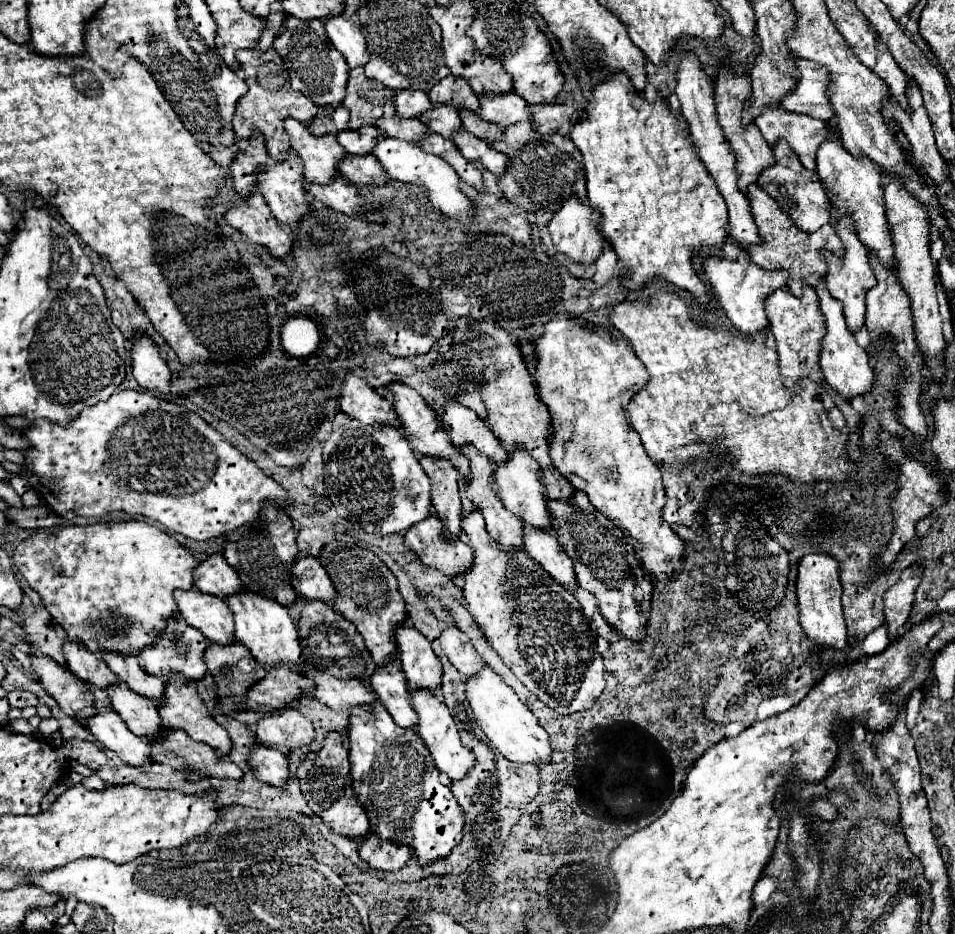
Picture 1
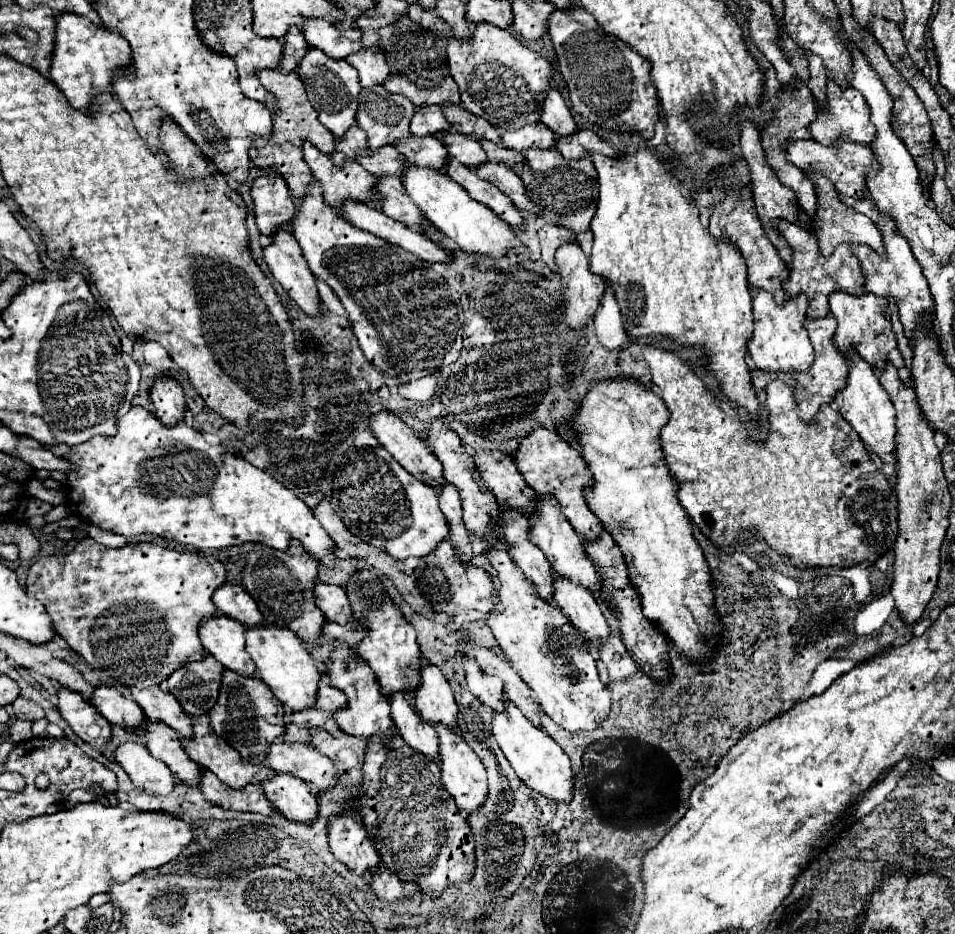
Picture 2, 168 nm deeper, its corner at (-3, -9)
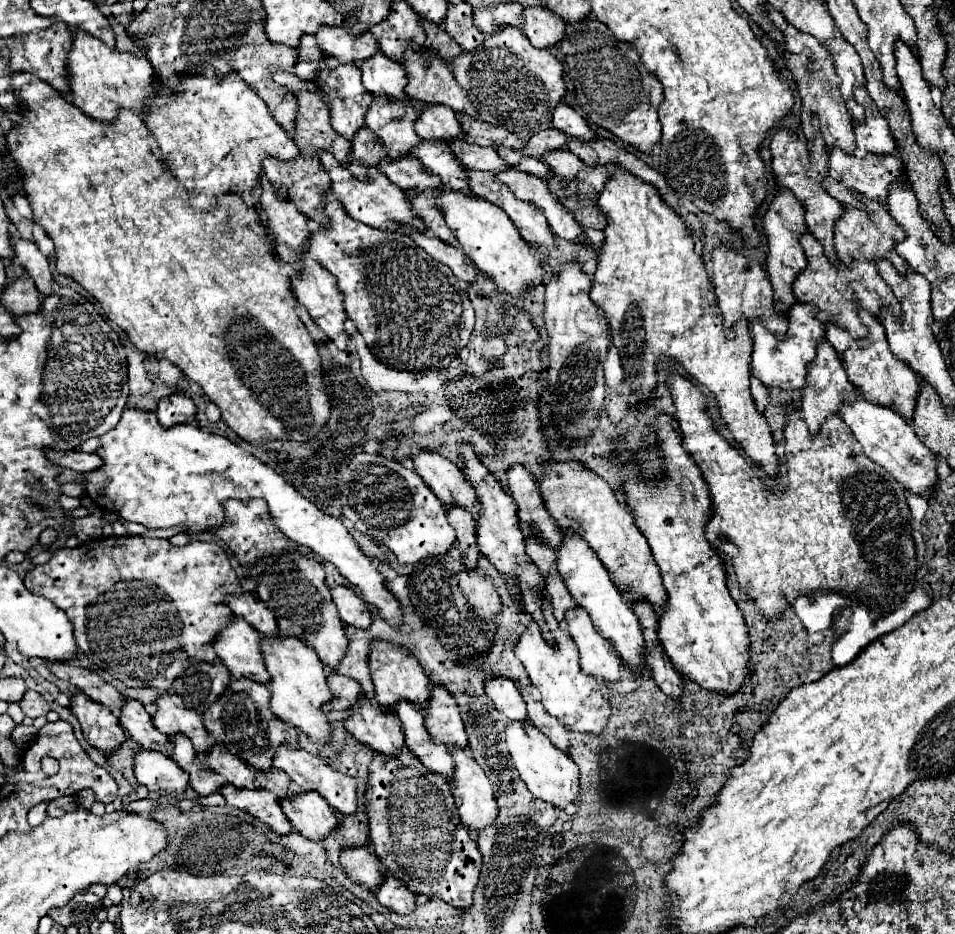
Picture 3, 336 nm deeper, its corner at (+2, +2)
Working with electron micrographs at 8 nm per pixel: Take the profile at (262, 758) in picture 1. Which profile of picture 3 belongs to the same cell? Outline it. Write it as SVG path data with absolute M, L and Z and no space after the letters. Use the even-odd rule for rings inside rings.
M302 792L282 800L282 810L290 824L308 840L320 842L338 828L338 812L334 812L318 792Z

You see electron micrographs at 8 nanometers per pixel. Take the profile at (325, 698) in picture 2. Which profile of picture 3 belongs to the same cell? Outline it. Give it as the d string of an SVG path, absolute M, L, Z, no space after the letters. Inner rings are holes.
M330 674L328 686L334 694L334 700L328 704L328 710L348 710L358 702L358 698L362 694L358 680L352 680L352 678L340 676L340 674Z

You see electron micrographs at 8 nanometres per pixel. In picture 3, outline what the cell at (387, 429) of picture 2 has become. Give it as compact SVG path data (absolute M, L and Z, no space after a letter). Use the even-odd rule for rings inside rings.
M412 448L410 458L422 480L430 486L430 490L444 506L450 508L450 504L458 504L468 508L474 516L482 516L482 510L478 508L478 496L456 464L436 452L418 448Z

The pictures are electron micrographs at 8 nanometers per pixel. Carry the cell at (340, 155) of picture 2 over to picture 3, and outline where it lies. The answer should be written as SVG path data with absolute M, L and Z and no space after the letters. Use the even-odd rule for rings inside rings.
M362 128L362 130L358 130L358 134L352 140L352 160L354 162L348 164L346 168L358 180L366 180L366 168L386 162L388 152L386 152L386 146L382 142L378 142L378 136L374 136L374 132L370 132L370 128Z

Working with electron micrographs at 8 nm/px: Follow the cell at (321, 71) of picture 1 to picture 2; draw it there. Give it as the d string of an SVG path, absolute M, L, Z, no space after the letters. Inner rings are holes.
M309 47L303 55L303 59L299 59L297 69L299 79L303 81L303 87L309 95L309 103L311 107L315 107L319 121L337 137L343 135L343 131L347 131L347 127L355 125L355 111L357 111L357 95L361 91L359 79L357 79L357 71L355 67L351 67L347 61L343 59L331 59L327 55L323 55L323 51Z

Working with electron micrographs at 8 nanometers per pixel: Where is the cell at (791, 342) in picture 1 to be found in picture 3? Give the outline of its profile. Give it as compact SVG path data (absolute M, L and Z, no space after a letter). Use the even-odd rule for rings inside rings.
M820 344L814 362L810 362L810 366L808 366L808 378L806 380L808 380L808 384L802 390L802 394L804 394L802 396L802 414L804 416L802 418L806 420L810 432L820 432L820 426L828 420L828 416L838 414L840 404L850 404L850 400L854 400L856 390L848 382L844 366L838 360L838 356L830 344Z

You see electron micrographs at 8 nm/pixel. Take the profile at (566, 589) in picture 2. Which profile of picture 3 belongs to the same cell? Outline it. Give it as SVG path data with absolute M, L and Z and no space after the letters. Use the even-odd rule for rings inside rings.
M574 608L566 614L570 634L580 650L580 664L588 676L594 676L604 682L620 680L620 656L614 646L604 640L592 626L586 610Z

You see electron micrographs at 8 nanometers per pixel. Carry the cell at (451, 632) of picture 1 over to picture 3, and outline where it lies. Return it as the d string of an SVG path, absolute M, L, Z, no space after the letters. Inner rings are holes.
M506 678L486 680L486 694L492 698L496 708L504 716L508 716L514 722L530 724L528 714L526 714L526 702L512 680L506 680Z

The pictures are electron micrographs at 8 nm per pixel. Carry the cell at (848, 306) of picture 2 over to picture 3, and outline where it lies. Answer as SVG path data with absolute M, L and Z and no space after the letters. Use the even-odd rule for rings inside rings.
M858 308L858 314L860 314L862 322L870 328L870 336L868 338L854 340L840 326L826 324L826 340L834 346L838 358L844 362L844 370L848 374L848 380L854 384L854 388L858 392L862 392L862 396L866 396L866 400L870 400L872 404L892 406L892 408L896 408L896 412L906 422L912 422L916 398L918 398L918 392L920 392L918 376L904 362L894 358L894 354L888 348L888 340L886 340L882 324L874 316L870 316L870 312L866 312L862 308Z

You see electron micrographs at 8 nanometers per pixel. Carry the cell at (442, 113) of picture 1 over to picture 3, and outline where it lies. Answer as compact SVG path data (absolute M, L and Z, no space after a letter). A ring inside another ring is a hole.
M456 140L456 142L450 142L450 148L468 170L486 170L486 172L498 174L510 168L492 146L482 148L468 140Z

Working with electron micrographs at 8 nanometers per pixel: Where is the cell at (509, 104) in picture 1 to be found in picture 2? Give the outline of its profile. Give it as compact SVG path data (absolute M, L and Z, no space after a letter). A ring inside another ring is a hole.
M529 123L527 127L523 127L523 129L519 129L519 131L507 131L507 133L503 133L503 135L501 135L501 143L503 143L505 147L517 149L517 151L527 151L527 149L531 149L531 147L535 147L535 149L549 149L549 147L555 145L555 133L549 131L543 123Z

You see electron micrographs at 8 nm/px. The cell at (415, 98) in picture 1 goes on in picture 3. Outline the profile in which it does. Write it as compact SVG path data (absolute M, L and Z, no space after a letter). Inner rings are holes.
M426 104L414 126L416 126L416 134L422 140L452 142L466 138L466 132L462 132L462 124L460 120L456 120L456 114L444 106Z

